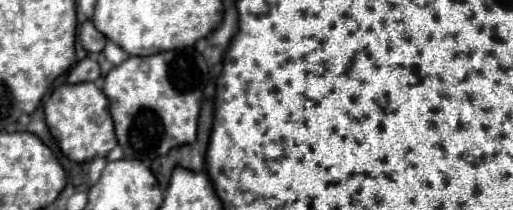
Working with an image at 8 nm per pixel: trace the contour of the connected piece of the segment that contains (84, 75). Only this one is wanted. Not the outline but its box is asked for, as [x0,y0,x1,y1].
[66,56,100,84]

